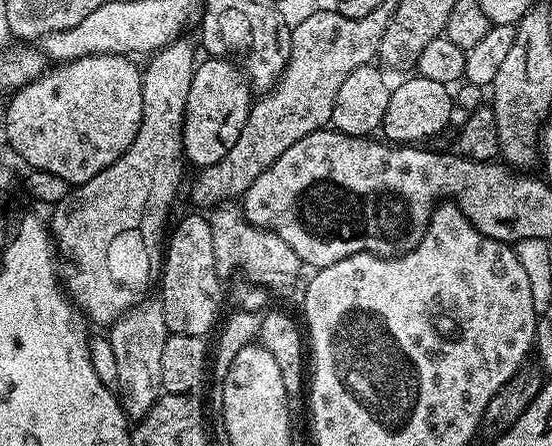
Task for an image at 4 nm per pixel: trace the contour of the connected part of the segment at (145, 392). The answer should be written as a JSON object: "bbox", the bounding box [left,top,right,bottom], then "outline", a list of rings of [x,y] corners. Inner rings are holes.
{"bbox":[107,297,169,420],"outline":[[[157,297],[142,299],[108,328],[107,337],[111,341],[111,350],[115,352],[115,366],[119,373],[116,394],[130,420],[144,419],[151,405],[155,405],[157,398],[163,394],[161,389],[163,376],[159,369],[159,360],[169,334],[163,317],[161,300]]]}

